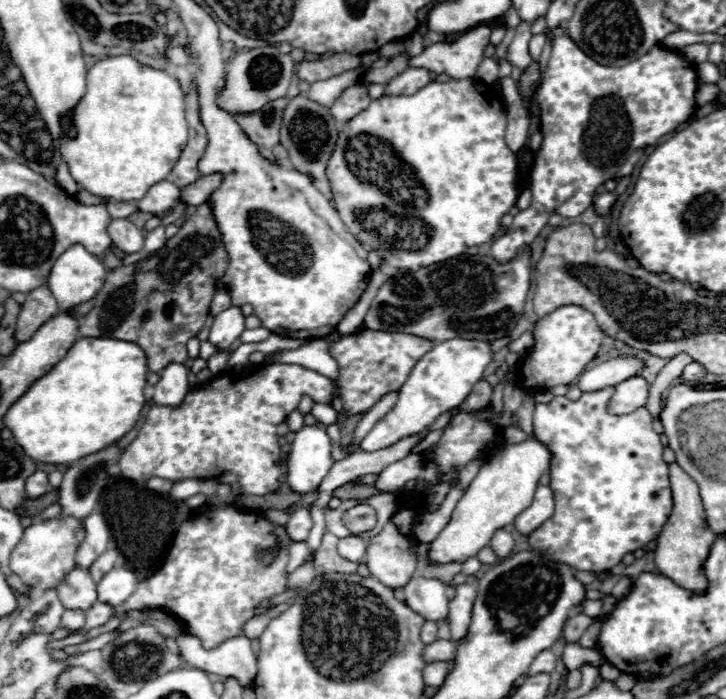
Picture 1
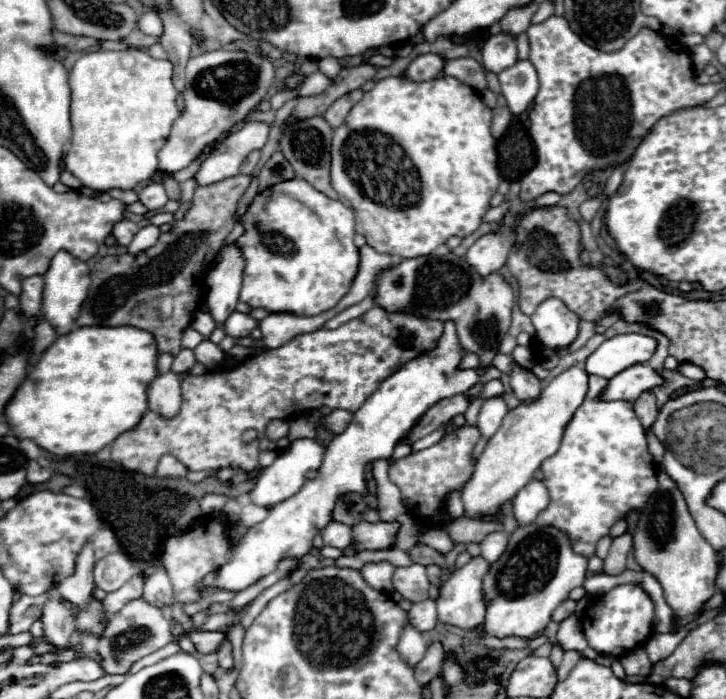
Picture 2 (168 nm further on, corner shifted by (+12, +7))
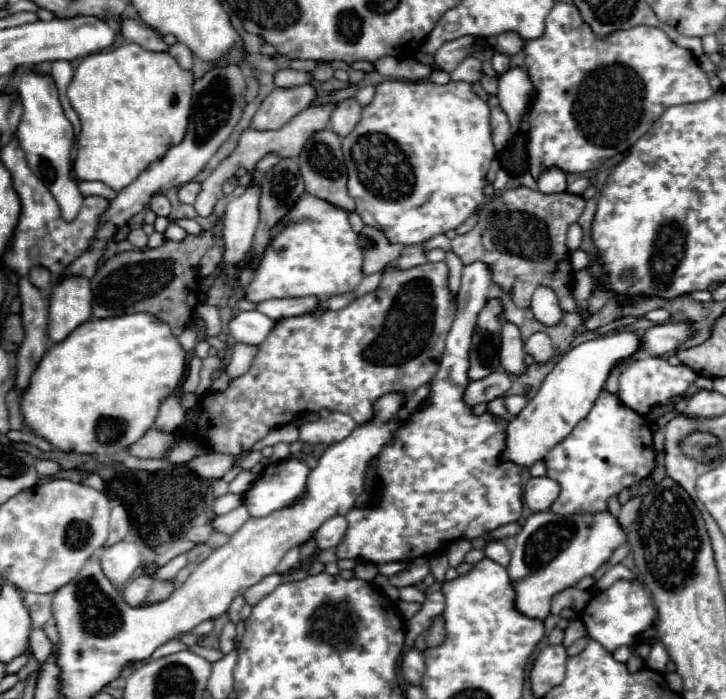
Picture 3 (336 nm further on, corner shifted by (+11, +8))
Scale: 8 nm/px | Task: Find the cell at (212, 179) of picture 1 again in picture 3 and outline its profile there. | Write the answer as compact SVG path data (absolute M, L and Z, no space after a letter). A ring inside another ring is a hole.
M311 83L299 85L299 87L289 87L289 89L273 89L265 101L261 103L259 111L253 117L253 127L255 129L281 129L291 117L301 113L311 105L311 101L319 93Z

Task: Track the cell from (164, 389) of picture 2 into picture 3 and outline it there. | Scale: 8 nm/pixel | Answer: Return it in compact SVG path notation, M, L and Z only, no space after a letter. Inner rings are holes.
M175 395L167 397L159 409L157 421L155 421L155 429L163 431L163 433L173 433L179 429L179 425L183 423L183 409L179 405L179 399Z

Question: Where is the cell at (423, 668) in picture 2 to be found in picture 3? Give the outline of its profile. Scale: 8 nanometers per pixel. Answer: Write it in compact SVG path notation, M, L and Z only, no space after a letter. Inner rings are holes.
M437 615L437 619L433 619L425 641L427 641L429 647L437 647L437 645L441 645L445 641L445 621L443 621L441 615Z

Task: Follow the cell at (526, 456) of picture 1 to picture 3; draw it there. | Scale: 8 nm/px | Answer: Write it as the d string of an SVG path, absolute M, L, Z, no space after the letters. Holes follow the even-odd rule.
M617 331L581 343L567 351L545 377L537 395L515 419L509 421L507 449L503 453L503 459L515 461L521 467L531 467L535 461L543 459L549 449L561 443L561 439L565 439L573 431L573 427L591 411L611 371L635 357L635 353L641 349L641 339L641 333Z

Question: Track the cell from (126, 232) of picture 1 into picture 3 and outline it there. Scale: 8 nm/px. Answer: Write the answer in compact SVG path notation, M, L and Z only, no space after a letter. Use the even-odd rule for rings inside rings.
M133 229L131 233L129 233L129 237L127 237L127 241L135 247L135 249L145 249L147 247L147 235L145 235L145 231L143 229Z

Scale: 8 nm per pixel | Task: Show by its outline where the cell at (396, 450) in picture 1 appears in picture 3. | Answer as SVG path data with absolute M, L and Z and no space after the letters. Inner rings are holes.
M495 371L479 381L471 381L469 387L465 389L465 403L467 405L477 405L477 403L489 403L497 397L503 397L511 387L511 381L505 371Z

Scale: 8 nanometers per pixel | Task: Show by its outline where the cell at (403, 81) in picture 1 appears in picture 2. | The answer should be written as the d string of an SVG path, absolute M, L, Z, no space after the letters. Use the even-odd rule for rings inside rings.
M422 54L416 60L410 62L410 66L402 72L402 78L412 80L412 82L422 82L422 80L432 80L442 72L444 60L436 54Z

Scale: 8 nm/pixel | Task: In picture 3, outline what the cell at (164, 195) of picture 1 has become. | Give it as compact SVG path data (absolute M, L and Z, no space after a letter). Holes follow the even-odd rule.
M155 195L153 199L151 199L151 203L149 203L149 209L155 213L155 215L169 215L171 213L171 203L169 203L169 199L165 197L165 195Z

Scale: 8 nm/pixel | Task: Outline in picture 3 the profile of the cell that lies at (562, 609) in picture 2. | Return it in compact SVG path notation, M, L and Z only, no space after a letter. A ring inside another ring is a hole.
M567 587L565 591L559 591L555 597L553 597L553 603L551 603L551 613L553 615L559 615L561 609L565 607L571 607L575 611L581 611L587 603L589 603L591 595L587 591L579 591L577 587Z

